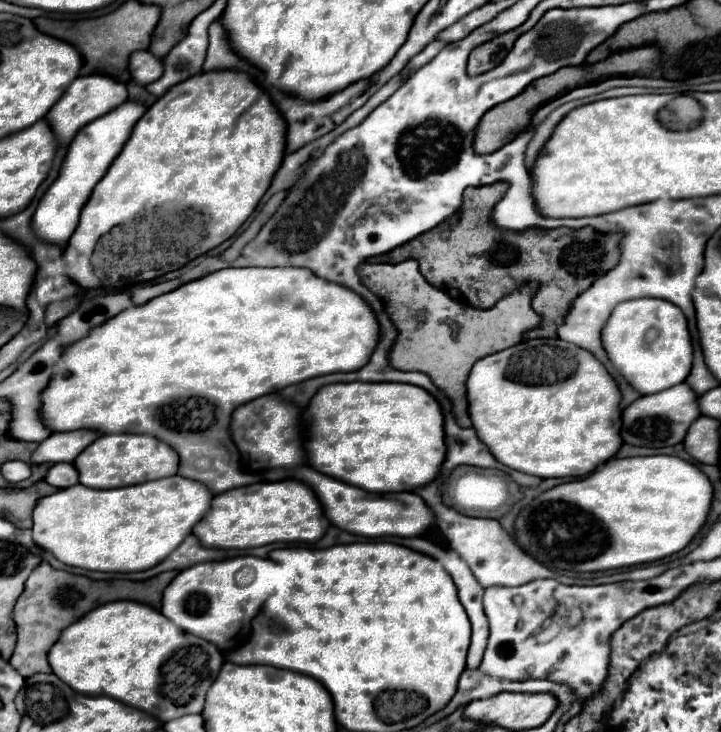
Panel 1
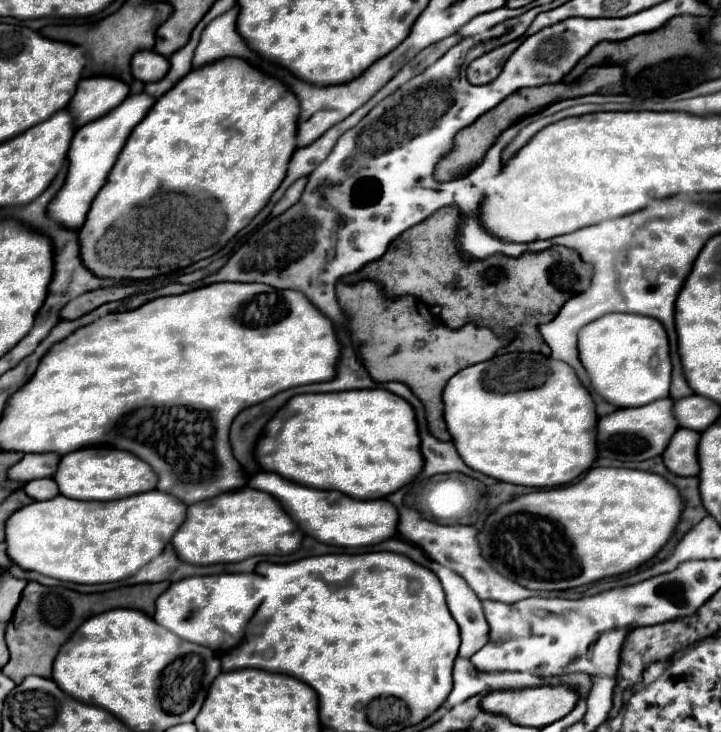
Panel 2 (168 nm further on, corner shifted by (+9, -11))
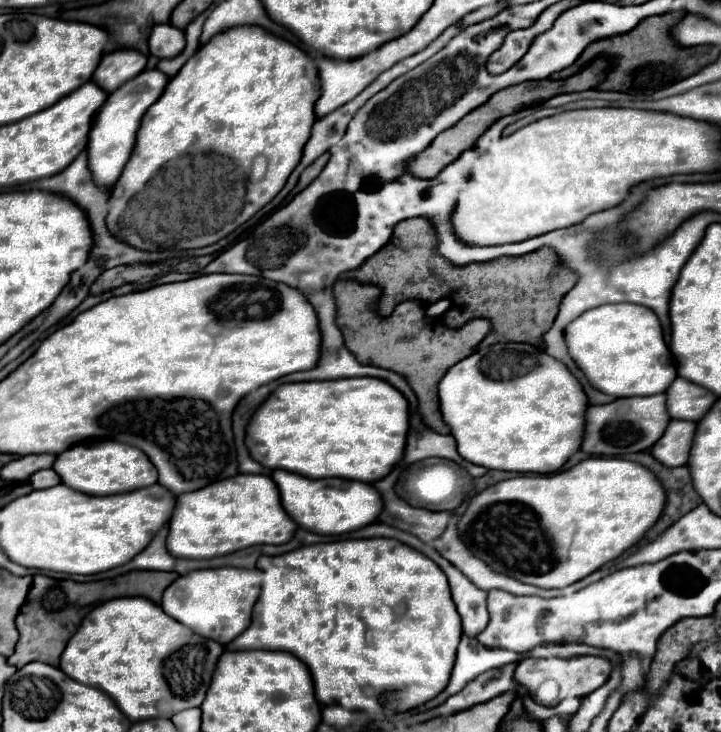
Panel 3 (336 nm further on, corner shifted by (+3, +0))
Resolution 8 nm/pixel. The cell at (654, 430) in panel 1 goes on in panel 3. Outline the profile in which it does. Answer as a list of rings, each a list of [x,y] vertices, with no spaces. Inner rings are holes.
[[[665,394],[643,396],[643,398],[619,398],[611,404],[589,406],[581,450],[587,454],[601,454],[601,456],[621,456],[629,452],[649,450],[663,436],[669,422],[671,418],[667,414]]]

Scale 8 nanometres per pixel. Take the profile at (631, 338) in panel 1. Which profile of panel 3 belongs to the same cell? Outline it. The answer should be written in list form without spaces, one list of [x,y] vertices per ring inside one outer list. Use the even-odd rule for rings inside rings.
[[[605,304],[583,312],[567,326],[567,346],[587,380],[615,398],[653,396],[665,392],[677,378],[659,318],[651,308],[639,304]]]

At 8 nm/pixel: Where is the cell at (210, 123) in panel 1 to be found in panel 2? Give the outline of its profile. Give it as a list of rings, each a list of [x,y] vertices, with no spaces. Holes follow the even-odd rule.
[[[225,59],[225,63],[213,63],[213,67],[197,67],[173,87],[173,91],[167,91],[157,103],[151,107],[151,111],[145,115],[145,119],[133,129],[129,135],[105,187],[99,191],[95,197],[87,221],[81,227],[81,257],[85,265],[99,277],[109,277],[109,279],[151,279],[159,275],[171,275],[187,265],[193,265],[199,259],[211,257],[217,253],[233,235],[237,235],[243,227],[251,223],[251,219],[269,203],[271,195],[277,191],[281,181],[285,179],[287,173],[287,163],[295,151],[295,135],[297,135],[297,97],[289,91],[285,83],[279,79],[255,69],[249,63],[241,63],[241,59]]]

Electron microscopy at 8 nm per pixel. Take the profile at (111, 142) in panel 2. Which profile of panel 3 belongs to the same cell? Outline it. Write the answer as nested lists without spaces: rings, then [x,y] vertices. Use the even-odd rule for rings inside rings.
[[[145,70],[135,80],[129,80],[119,88],[119,92],[113,92],[107,96],[105,104],[99,108],[91,132],[89,132],[89,144],[87,144],[87,160],[89,160],[89,172],[93,174],[93,180],[99,188],[109,188],[117,182],[125,162],[131,156],[133,144],[135,144],[135,132],[141,124],[143,114],[147,108],[161,96],[165,90],[169,78],[163,76],[159,70]]]

